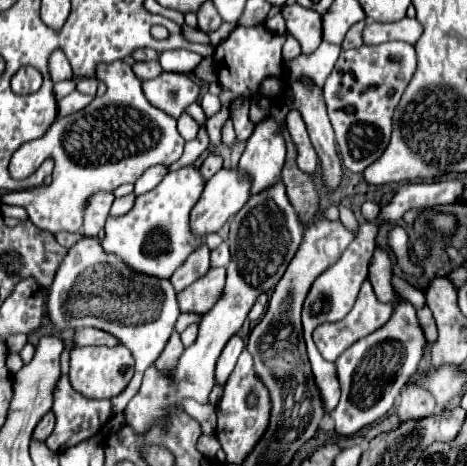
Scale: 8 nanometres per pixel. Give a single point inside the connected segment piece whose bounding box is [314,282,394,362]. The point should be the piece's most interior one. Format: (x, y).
(368, 315)

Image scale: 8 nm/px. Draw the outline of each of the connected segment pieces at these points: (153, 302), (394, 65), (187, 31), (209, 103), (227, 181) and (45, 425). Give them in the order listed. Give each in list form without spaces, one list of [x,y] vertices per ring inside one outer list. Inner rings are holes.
[[[82,236],[68,250],[50,286],[46,310],[56,330],[78,330],[86,326],[98,328],[118,338],[118,342],[128,346],[128,350],[132,352],[138,374],[132,376],[122,394],[110,400],[114,406],[112,416],[120,414],[130,402],[130,398],[138,392],[144,370],[152,366],[154,360],[160,356],[180,316],[176,290],[170,280],[160,280],[156,276],[132,270],[122,262],[120,256],[108,254],[102,248],[100,240],[94,236]]]
[[[384,42],[342,50],[324,84],[328,116],[336,132],[336,150],[350,172],[362,172],[386,150],[392,132],[392,112],[416,68],[416,52],[406,42]]]
[[[184,23],[182,25],[182,31],[185,38],[190,42],[210,44],[209,36],[199,28],[191,28]]]
[[[204,96],[202,98],[202,102],[200,102],[200,106],[202,106],[202,110],[204,110],[204,114],[210,118],[210,116],[214,116],[218,110],[220,110],[220,98],[218,96]]]
[[[238,168],[218,170],[206,184],[202,198],[192,212],[192,228],[198,234],[218,232],[250,198],[250,176],[242,176]]]
[[[48,412],[48,414],[38,422],[38,426],[34,428],[32,438],[38,440],[38,442],[46,442],[46,438],[52,434],[52,430],[54,430],[54,414]]]

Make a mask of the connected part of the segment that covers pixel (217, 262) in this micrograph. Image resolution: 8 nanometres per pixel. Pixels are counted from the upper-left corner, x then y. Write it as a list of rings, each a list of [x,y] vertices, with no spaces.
[[[224,242],[222,246],[218,246],[216,250],[212,250],[212,254],[210,254],[210,266],[212,266],[212,268],[226,266],[228,260],[230,260],[230,252],[228,252],[228,248],[226,248],[226,242]]]

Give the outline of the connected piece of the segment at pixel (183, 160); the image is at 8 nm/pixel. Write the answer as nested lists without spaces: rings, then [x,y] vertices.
[[[202,126],[200,132],[198,132],[198,136],[196,136],[194,140],[186,142],[186,146],[184,146],[184,154],[180,156],[178,162],[174,162],[174,164],[170,166],[170,170],[178,170],[178,168],[182,168],[182,166],[192,164],[194,160],[198,160],[198,156],[200,156],[208,146],[210,146],[210,138],[208,138],[208,134],[206,134],[206,128]]]

